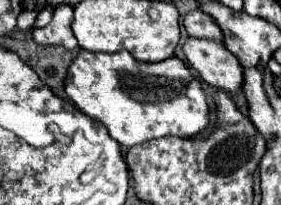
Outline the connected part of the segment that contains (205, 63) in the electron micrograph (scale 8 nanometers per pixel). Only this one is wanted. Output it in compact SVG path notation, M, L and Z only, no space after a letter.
M187 38L183 52L185 52L187 64L209 86L217 90L225 90L229 94L243 92L245 80L243 80L241 62L223 44L213 40Z

